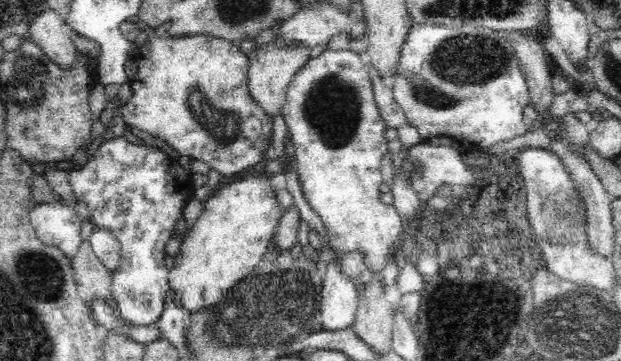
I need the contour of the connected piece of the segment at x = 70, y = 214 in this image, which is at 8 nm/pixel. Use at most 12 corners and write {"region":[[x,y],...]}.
{"region":[[33,204],[30,220],[44,244],[71,260],[83,238],[73,205]]}

